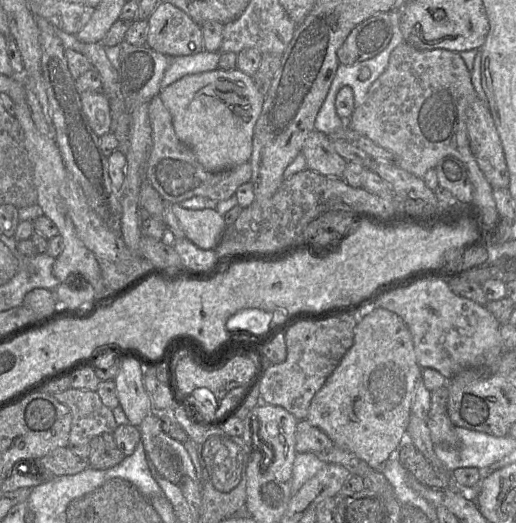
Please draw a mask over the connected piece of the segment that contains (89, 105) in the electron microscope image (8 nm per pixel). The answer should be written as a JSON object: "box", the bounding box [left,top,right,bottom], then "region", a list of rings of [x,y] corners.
{"box":[79,91,111,137],"region":[[[85,91],[79,94],[82,109],[93,132],[101,137],[111,130],[111,114],[107,98],[102,91]]]}

